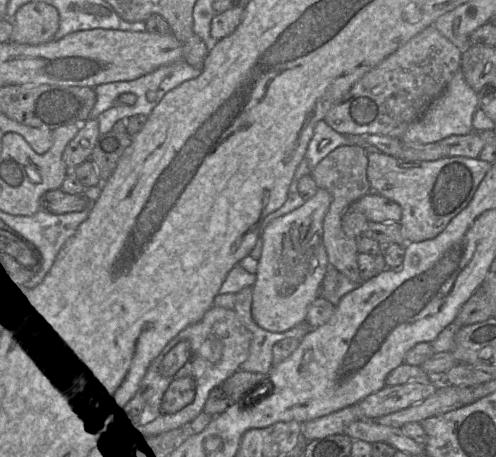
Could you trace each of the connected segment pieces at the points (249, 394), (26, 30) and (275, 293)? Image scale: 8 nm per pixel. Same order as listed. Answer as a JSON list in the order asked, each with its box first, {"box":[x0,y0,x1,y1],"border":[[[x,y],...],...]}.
[{"box":[221,370,268,406],"border":[[[237,370],[223,382],[221,387],[227,396],[229,405],[253,406],[268,395],[267,388],[254,389],[264,382],[268,382],[268,376],[265,374]]]},{"box":[11,1,60,45],"border":[[[40,1],[22,5],[11,19],[11,42],[40,45],[53,40],[59,29],[60,16],[57,8]]]},{"box":[251,188,332,332],"border":[[[318,188],[315,196],[290,213],[272,220],[262,234],[262,253],[258,260],[256,281],[252,287],[251,314],[255,323],[270,332],[284,332],[306,321],[308,306],[320,294],[323,278],[329,267],[323,242],[323,220],[332,197],[325,189]]]}]

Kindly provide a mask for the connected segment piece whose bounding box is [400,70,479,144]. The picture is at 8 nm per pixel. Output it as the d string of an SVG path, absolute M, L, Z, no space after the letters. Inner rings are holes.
M458 71L445 91L426 109L422 117L412 123L400 140L404 143L435 143L449 136L466 135L474 131L473 116L479 108L479 98L466 82L462 71Z

